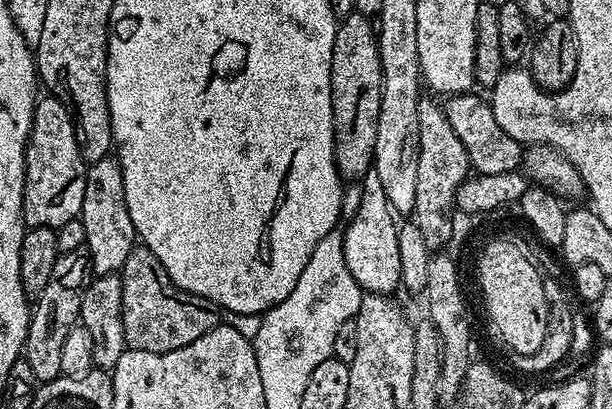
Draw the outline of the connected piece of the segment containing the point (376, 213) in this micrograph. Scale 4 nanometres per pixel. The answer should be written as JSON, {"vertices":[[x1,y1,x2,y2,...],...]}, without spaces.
{"vertices":[[368,180,360,186,360,191,362,200,348,226,343,227,346,268,350,268,350,276,354,276,361,291,392,296,402,286,398,264,398,222,395,222,392,205,386,200,386,192,382,192,382,184]]}

